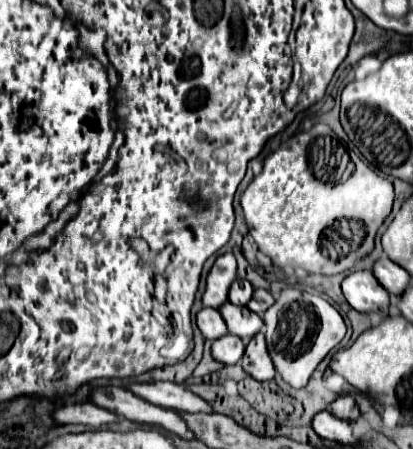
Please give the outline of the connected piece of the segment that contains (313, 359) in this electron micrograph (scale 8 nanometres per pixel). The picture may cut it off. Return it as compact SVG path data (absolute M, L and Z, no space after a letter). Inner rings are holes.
M285 287L281 291L281 297L273 303L273 307L265 311L263 321L267 349L273 359L273 365L277 373L283 377L283 381L297 389L307 385L311 373L321 363L321 359L335 345L339 345L339 341L345 335L343 317L329 301L293 287Z

